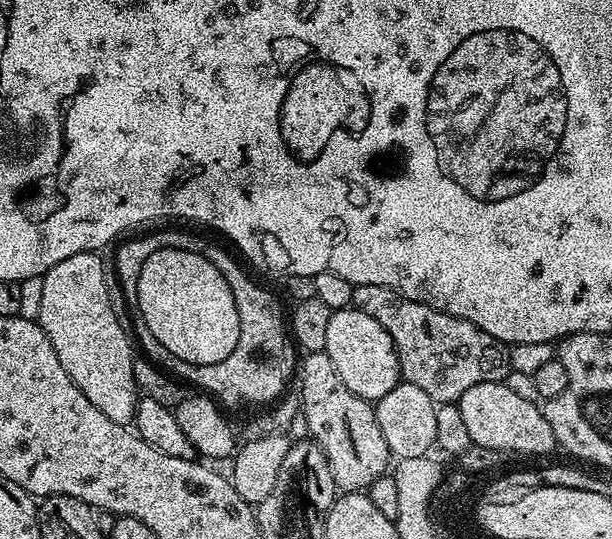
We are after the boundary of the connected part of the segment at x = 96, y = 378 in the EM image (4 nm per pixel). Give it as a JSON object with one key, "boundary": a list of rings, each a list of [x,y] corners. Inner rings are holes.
{"boundary":[[[89,250],[68,256],[68,260],[60,260],[60,264],[41,277],[44,292],[40,295],[40,312],[36,321],[48,336],[72,384],[76,384],[76,388],[80,388],[80,392],[84,392],[84,396],[88,396],[108,420],[130,424],[134,421],[140,397],[134,375],[135,347],[131,335],[120,326],[112,312],[103,267],[100,254]]]}

